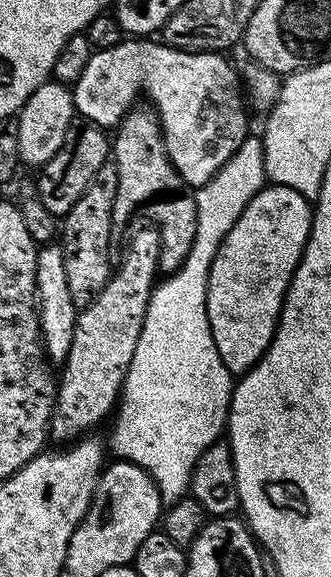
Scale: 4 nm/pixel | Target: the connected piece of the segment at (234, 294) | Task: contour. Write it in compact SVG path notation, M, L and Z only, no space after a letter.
M262 189L251 197L250 203L217 247L209 266L207 321L211 325L211 337L215 337L215 349L219 349L223 365L227 365L230 375L234 377L240 377L251 370L271 345L273 335L277 332L277 320L281 317L281 306L285 303L285 294L289 292L289 282L293 279L293 271L305 252L309 229L313 225L313 213L310 200L298 191Z

